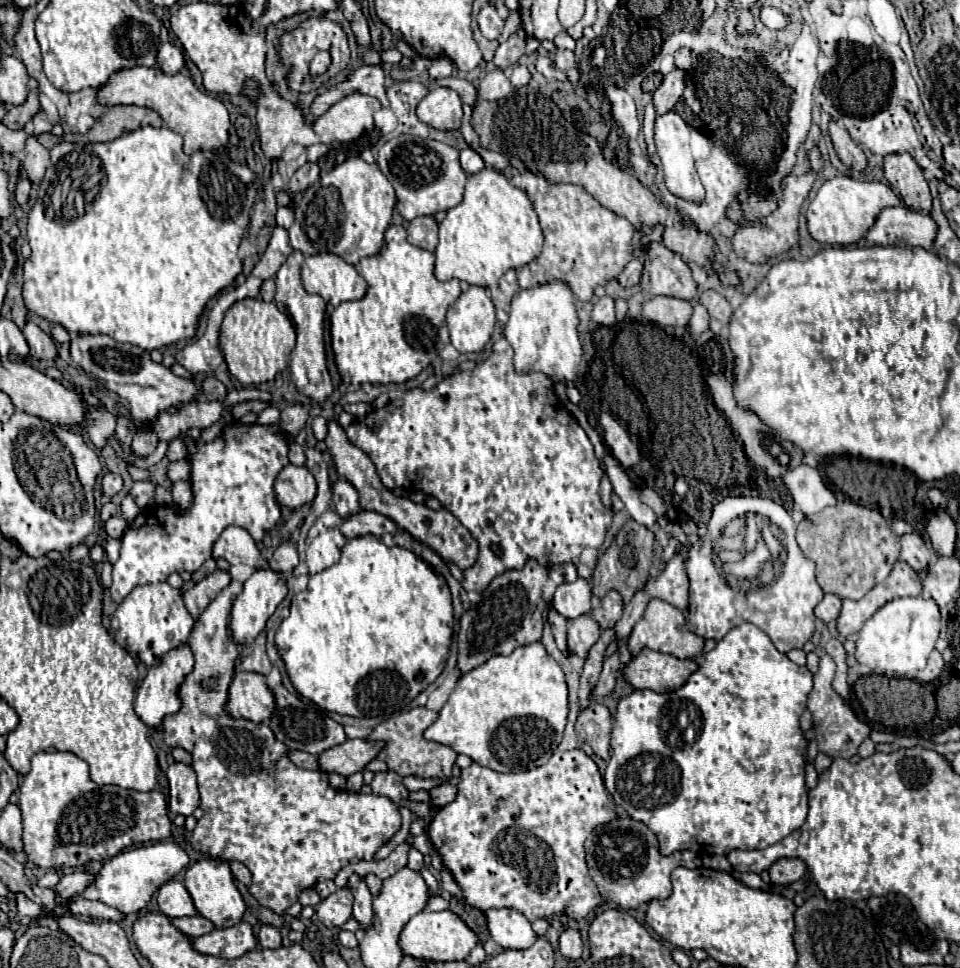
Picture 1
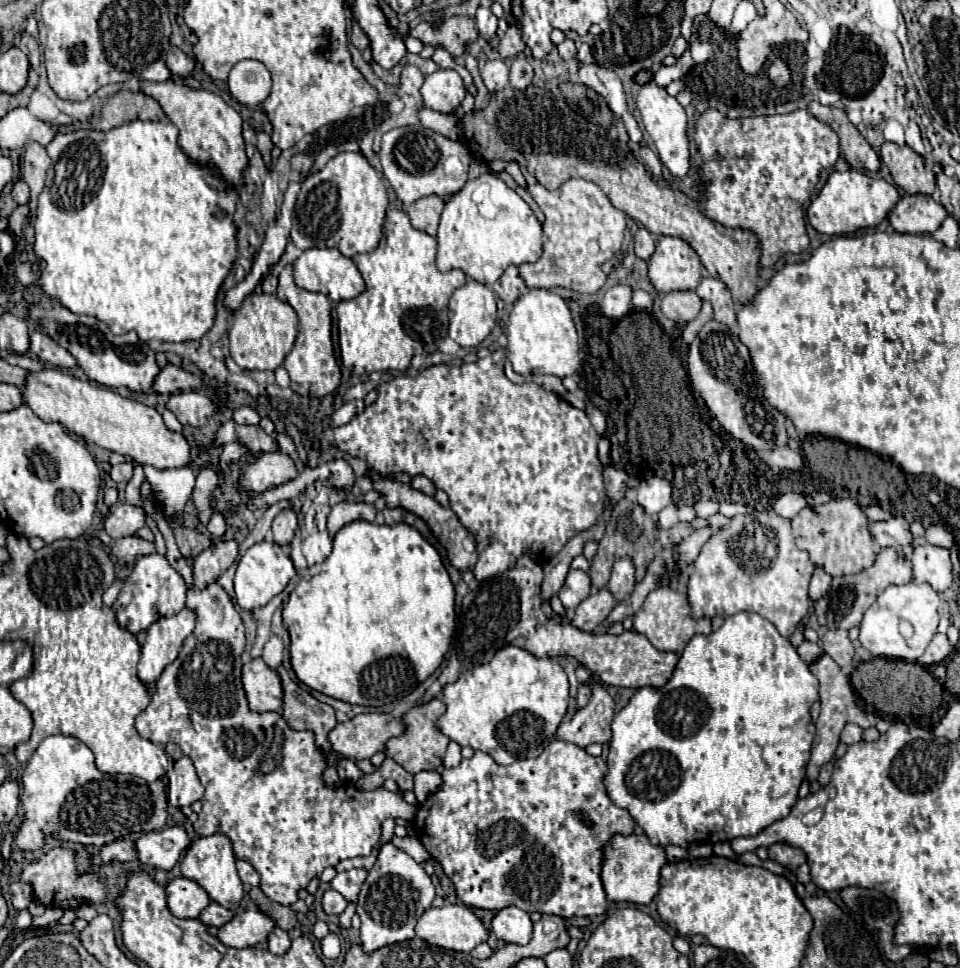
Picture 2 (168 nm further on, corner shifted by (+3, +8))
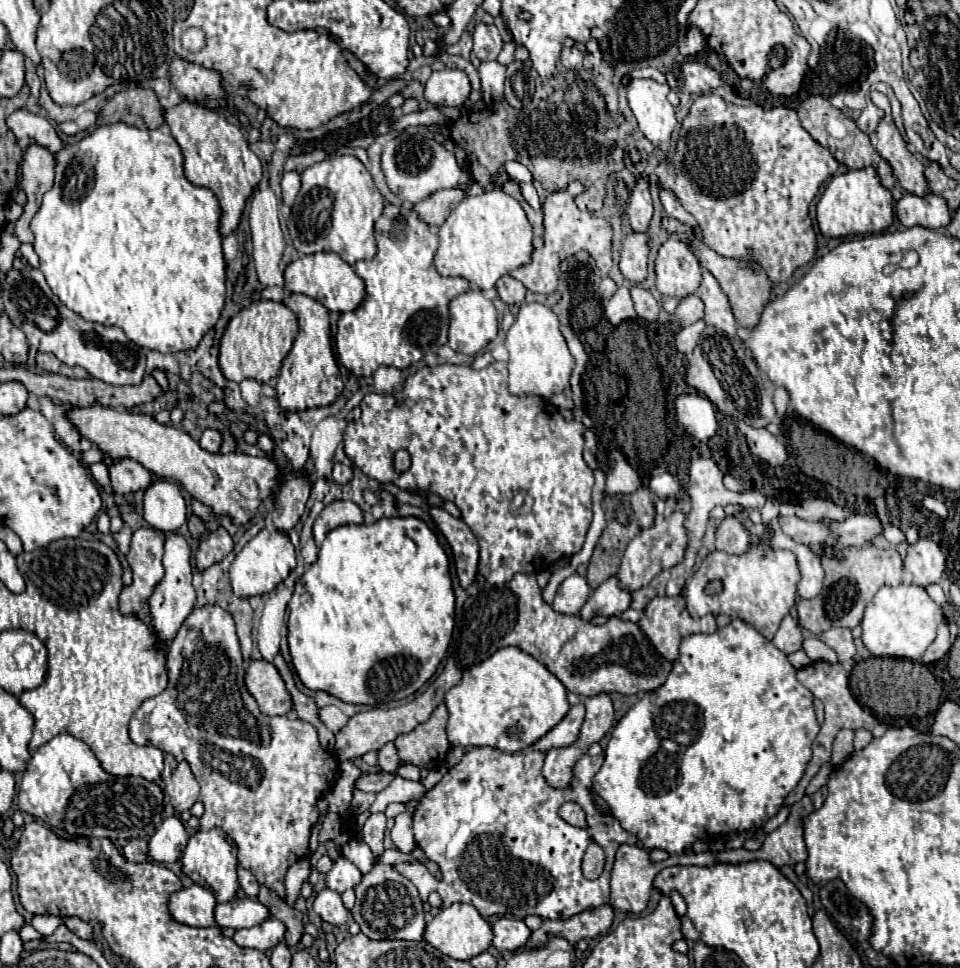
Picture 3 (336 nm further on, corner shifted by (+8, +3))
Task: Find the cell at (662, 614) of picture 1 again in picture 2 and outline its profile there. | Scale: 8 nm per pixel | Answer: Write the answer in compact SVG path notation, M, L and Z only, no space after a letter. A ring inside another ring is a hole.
M656 588L652 590L642 608L636 612L634 616L634 630L644 634L654 648L664 650L664 652L676 652L680 654L684 650L684 646L688 644L688 640L696 634L708 634L710 632L710 620L702 618L702 620L692 620L690 612L688 612L688 600L684 594L672 590L672 588Z

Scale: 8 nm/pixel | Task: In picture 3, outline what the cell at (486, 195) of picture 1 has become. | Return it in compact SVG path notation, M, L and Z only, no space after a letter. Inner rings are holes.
M495 189L479 197L461 201L445 223L439 227L439 249L435 267L441 275L459 275L477 285L481 291L493 289L495 283L511 269L531 261L533 229L517 199Z

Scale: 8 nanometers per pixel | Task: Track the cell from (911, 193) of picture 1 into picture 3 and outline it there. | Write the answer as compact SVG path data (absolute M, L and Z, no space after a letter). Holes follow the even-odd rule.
M885 115L879 121L879 127L873 137L873 145L875 145L877 153L885 161L889 161L899 185L907 193L913 193L913 195L929 193L929 187L927 187L927 181L923 175L923 165L907 149L907 143L903 141L899 129L895 127L891 115Z

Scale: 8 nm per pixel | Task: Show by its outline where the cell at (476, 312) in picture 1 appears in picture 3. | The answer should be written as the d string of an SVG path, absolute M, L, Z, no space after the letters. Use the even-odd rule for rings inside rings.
M467 291L455 297L449 305L449 347L463 355L475 355L497 337L495 305L481 291Z

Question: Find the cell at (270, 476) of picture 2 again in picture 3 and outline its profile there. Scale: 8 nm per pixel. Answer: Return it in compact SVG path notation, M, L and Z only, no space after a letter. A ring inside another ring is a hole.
M91 405L73 407L69 413L71 423L79 429L83 437L95 443L101 451L111 453L111 457L133 459L147 467L151 473L181 483L197 501L213 509L213 513L229 517L235 525L247 525L261 505L261 501L273 491L277 467L267 457L249 457L243 453L209 453L199 447L185 431L171 425L161 425L153 417L139 413L119 413L111 407ZM245 479L245 495L241 493ZM257 487L257 493L253 493ZM251 489L251 491L249 491Z

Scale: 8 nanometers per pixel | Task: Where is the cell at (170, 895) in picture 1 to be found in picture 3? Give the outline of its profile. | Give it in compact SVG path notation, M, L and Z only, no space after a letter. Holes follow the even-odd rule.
M191 885L187 889L181 889L171 895L171 915L185 925L191 927L213 927L215 909L217 901L215 895L209 887L203 885Z

